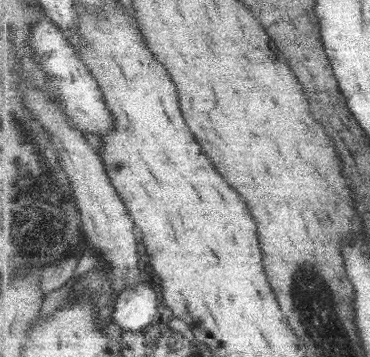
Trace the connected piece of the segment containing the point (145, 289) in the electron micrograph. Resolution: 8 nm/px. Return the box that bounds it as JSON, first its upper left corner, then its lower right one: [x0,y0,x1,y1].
[112,279,163,332]

